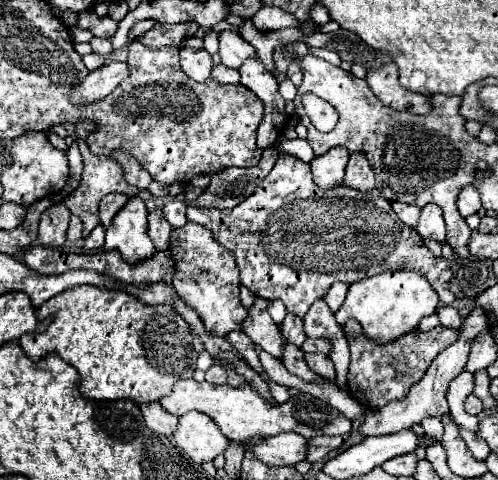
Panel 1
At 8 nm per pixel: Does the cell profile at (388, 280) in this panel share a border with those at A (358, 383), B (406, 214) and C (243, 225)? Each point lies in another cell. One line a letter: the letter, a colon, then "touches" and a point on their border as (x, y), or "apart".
A: touches (370, 339)
B: apart
C: touches (404, 269)

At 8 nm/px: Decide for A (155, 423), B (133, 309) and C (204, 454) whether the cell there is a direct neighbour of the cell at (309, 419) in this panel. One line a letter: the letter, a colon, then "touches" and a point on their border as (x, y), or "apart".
A: touches (165, 410)
B: touches (172, 387)
C: touches (210, 418)

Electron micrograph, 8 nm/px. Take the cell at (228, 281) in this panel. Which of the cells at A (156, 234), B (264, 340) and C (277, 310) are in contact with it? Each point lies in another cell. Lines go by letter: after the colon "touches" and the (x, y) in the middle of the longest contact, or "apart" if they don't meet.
A: touches (169, 239)
B: touches (244, 319)
C: apart

